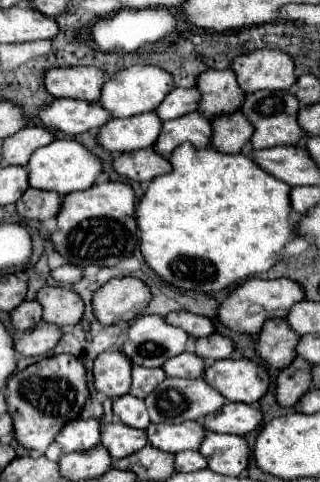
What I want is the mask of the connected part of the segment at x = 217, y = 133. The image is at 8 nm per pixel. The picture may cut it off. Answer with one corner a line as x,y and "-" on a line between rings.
242,111
216,117
212,121
212,129
214,129
212,147
218,151
228,151
228,153
242,151
242,147
248,145
252,137
252,123
244,119

